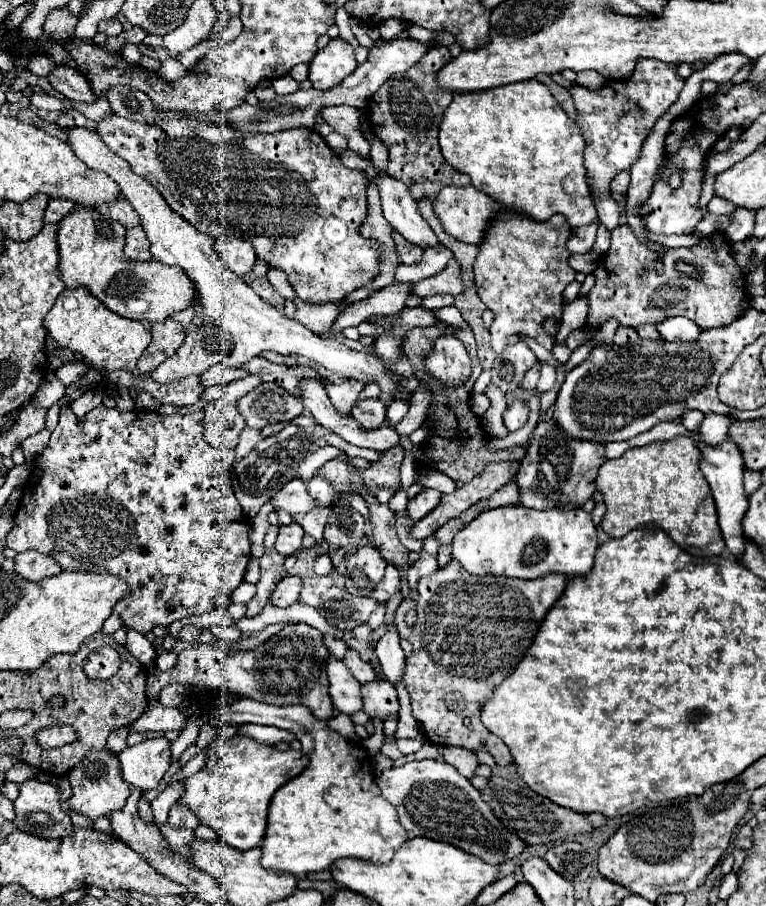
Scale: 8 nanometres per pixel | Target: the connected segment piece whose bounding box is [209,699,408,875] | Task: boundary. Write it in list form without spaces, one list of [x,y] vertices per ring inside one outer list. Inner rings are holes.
[[[242,699],[234,705],[215,709],[209,723],[212,726],[222,723],[276,725],[278,729],[292,731],[302,743],[302,751],[310,757],[308,767],[298,777],[282,785],[270,803],[268,829],[262,845],[264,869],[302,875],[324,871],[334,863],[334,859],[342,857],[388,863],[408,839],[406,829],[398,821],[396,809],[382,797],[374,783],[366,749],[332,731],[328,723],[316,719],[308,707],[276,707]]]

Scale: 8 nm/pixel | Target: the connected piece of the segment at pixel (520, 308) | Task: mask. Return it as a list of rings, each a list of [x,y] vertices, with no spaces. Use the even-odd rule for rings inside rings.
[[[500,213],[490,225],[474,261],[474,281],[482,303],[494,311],[490,335],[496,353],[506,347],[506,337],[516,333],[530,335],[552,351],[554,335],[544,331],[544,323],[548,319],[554,319],[556,323],[562,321],[562,295],[576,277],[576,271],[572,267],[568,269],[570,251],[566,243],[570,233],[570,225],[558,215],[548,221],[532,221],[520,213]]]

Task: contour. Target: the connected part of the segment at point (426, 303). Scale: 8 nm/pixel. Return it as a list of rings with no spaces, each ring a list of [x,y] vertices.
[[[434,295],[434,297],[426,297],[422,299],[422,307],[426,309],[440,309],[440,307],[448,307],[454,303],[454,297],[452,295]]]

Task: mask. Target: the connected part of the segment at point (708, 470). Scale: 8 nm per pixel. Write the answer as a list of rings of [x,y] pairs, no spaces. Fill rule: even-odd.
[[[732,440],[724,441],[722,445],[716,445],[714,449],[706,449],[706,445],[700,445],[700,443],[696,443],[696,445],[702,451],[700,469],[702,469],[708,485],[712,487],[712,495],[714,495],[716,509],[718,509],[718,523],[722,529],[722,537],[726,541],[726,549],[730,555],[740,559],[742,551],[744,551],[744,543],[746,543],[744,533],[742,533],[742,519],[748,511],[748,495],[744,493],[744,485],[742,485],[742,473],[744,473],[742,451]]]

